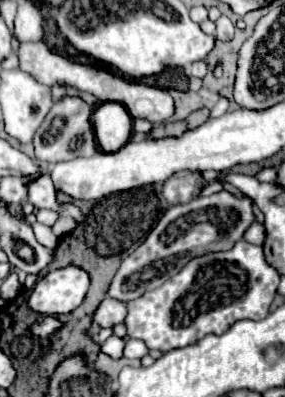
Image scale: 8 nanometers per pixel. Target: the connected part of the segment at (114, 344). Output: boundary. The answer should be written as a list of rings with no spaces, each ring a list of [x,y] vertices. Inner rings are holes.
[[[111,335],[105,343],[101,343],[101,351],[103,353],[107,353],[107,355],[111,355],[113,359],[119,359],[119,357],[123,357],[123,339],[121,337],[115,337],[115,335]]]

